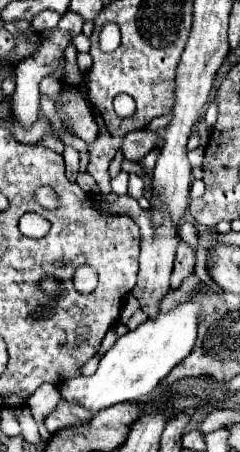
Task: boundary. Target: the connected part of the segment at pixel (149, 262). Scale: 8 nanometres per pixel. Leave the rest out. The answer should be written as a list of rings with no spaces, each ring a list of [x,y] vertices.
[[[124,207],[126,211],[118,211],[122,215],[130,215],[136,225],[140,227],[142,233],[142,251],[140,251],[140,273],[138,273],[138,283],[132,289],[134,297],[140,301],[140,309],[148,315],[148,319],[156,319],[160,315],[160,301],[162,297],[168,293],[168,283],[170,283],[170,273],[172,273],[172,265],[174,265],[174,257],[176,257],[176,247],[178,247],[178,235],[176,229],[172,227],[172,223],[166,219],[166,223],[162,227],[152,227],[152,209],[150,211],[142,211],[140,207]]]

